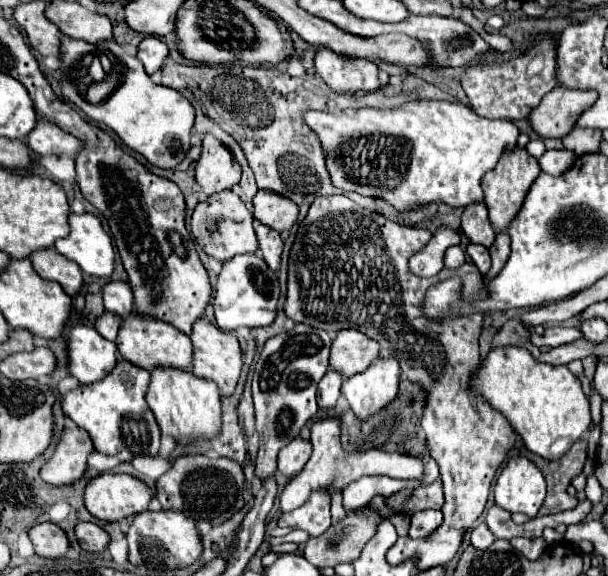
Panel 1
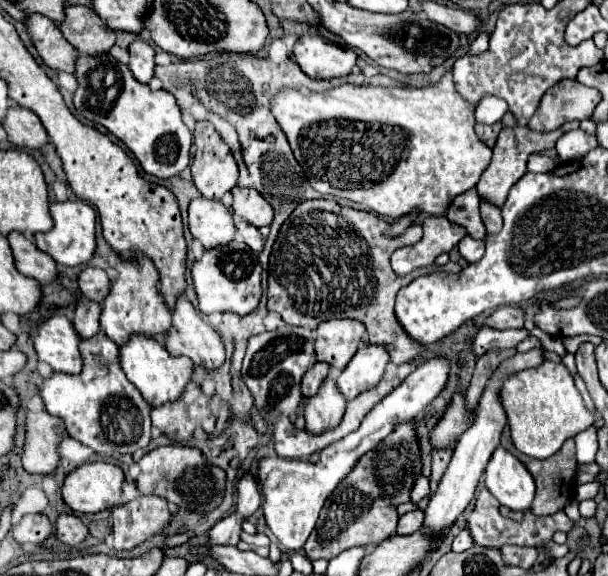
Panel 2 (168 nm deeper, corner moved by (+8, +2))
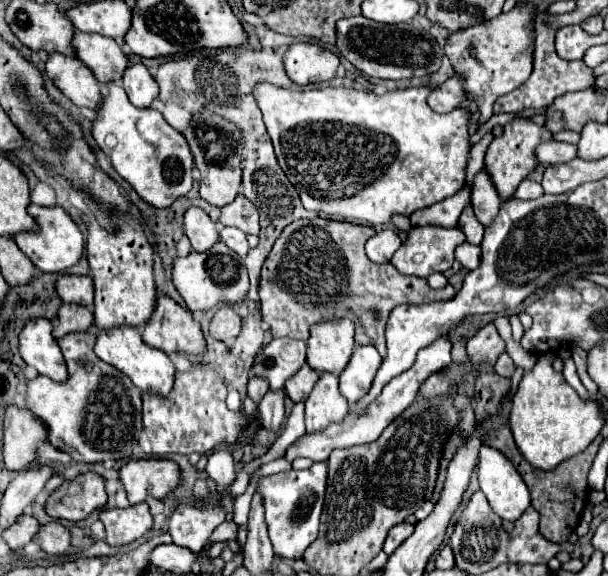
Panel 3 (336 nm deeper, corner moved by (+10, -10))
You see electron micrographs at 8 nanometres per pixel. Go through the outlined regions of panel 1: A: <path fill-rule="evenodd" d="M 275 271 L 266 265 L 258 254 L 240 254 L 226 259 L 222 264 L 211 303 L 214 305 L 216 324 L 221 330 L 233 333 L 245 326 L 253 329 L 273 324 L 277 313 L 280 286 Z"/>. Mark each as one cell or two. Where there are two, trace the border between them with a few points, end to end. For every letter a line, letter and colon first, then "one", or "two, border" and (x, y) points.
A: one

